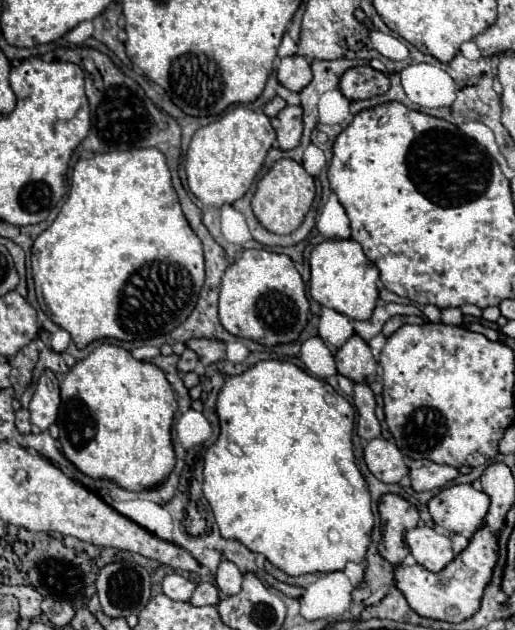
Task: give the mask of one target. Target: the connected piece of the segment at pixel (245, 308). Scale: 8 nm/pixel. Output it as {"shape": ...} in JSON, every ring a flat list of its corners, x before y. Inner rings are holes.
{"shape":[[245,250,223,276,219,292,219,320,223,328,237,336,249,338,263,346,289,344,299,338,307,326,309,300,305,284,293,260,287,254,259,250]]}

